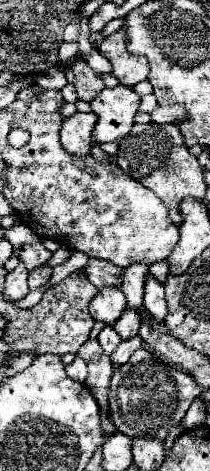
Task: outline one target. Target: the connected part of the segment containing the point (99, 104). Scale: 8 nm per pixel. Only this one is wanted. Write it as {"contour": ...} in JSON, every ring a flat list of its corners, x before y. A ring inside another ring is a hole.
{"contour":[[124,85,114,89,104,89,100,95,90,103,92,111,98,115,98,123,94,129,96,143,120,141,130,133,134,125,134,117,138,113,140,97]]}

